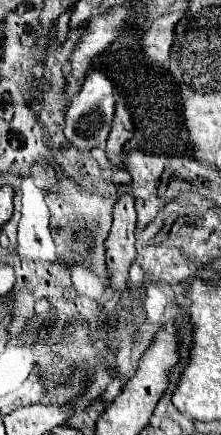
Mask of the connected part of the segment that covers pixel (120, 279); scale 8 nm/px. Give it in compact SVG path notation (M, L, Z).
M118 185L118 199L114 203L112 215L112 231L106 241L106 257L108 267L112 271L112 285L120 291L126 287L128 281L128 269L136 257L136 209L134 209L134 195L130 191L124 191L122 185Z

